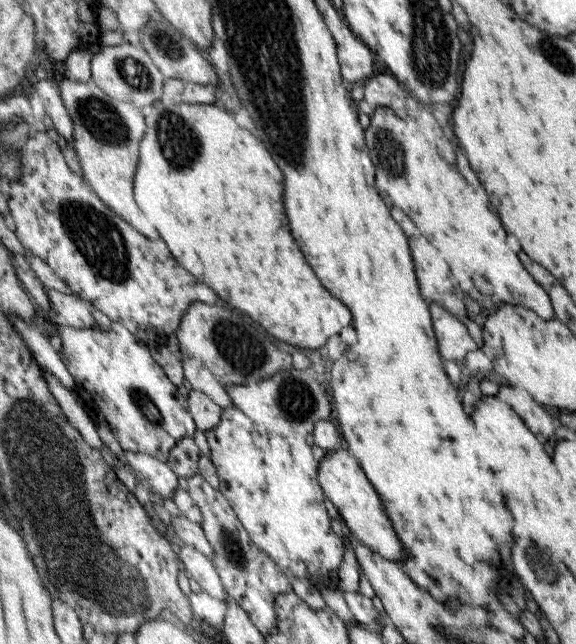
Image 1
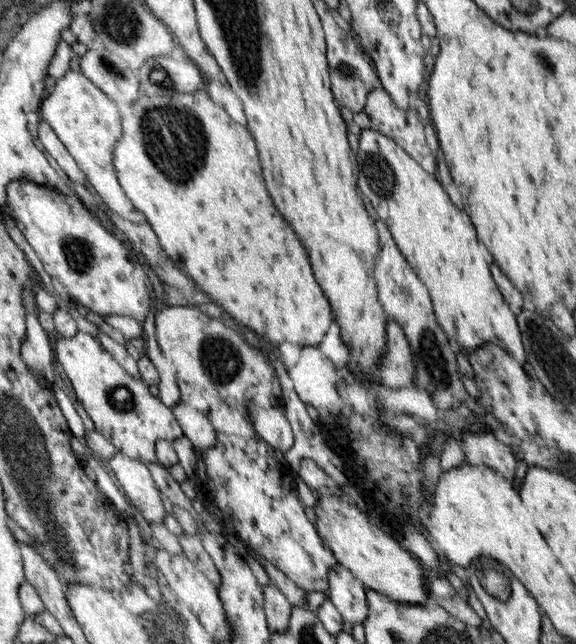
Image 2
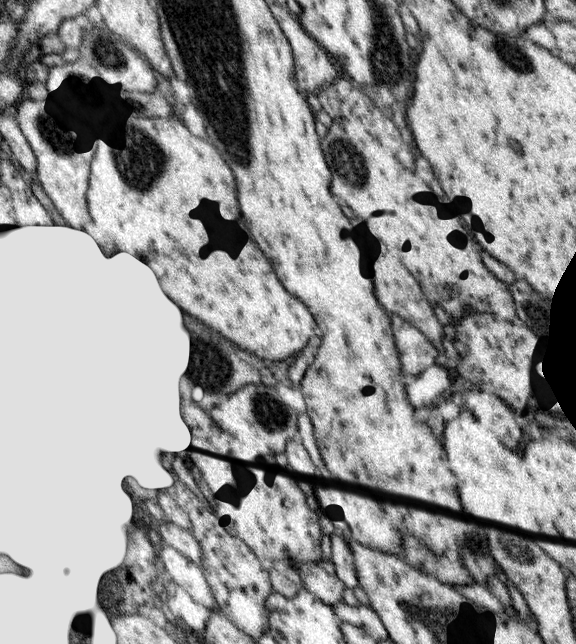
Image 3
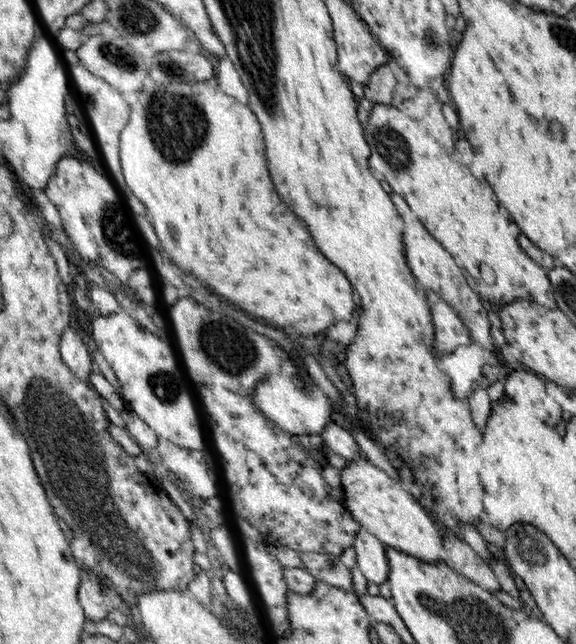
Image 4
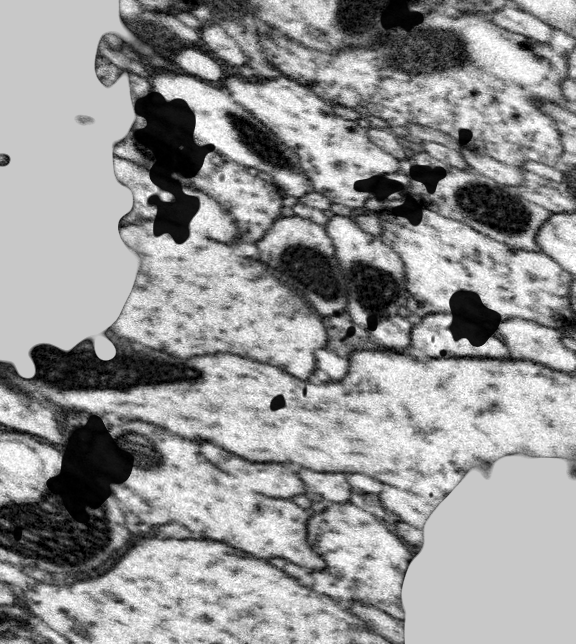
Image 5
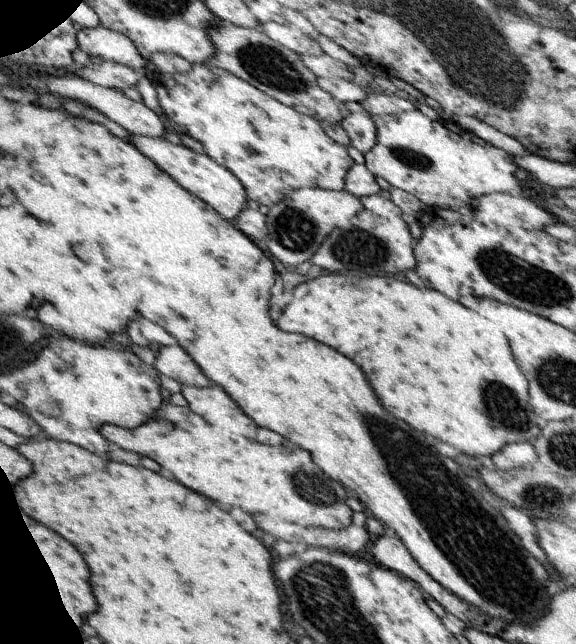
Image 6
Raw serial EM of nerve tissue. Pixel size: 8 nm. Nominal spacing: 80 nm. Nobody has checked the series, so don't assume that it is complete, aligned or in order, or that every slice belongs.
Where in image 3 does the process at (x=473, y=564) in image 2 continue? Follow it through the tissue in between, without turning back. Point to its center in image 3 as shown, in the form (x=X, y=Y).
(x=540, y=580)

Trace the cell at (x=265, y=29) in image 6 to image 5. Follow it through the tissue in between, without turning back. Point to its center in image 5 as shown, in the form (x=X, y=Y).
(x=503, y=175)

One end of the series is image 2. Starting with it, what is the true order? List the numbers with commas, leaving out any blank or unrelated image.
2, 4, 3, 1, 6, 5

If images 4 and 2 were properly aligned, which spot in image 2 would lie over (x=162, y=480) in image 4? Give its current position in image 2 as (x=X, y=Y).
(x=115, y=495)

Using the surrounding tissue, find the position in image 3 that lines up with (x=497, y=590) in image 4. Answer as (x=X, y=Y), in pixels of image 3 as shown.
(x=479, y=587)

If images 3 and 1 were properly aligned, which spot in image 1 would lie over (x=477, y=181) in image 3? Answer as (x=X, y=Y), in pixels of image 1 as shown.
(x=517, y=176)

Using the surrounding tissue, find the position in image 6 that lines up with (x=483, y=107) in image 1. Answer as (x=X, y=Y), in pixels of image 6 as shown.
(x=253, y=582)

